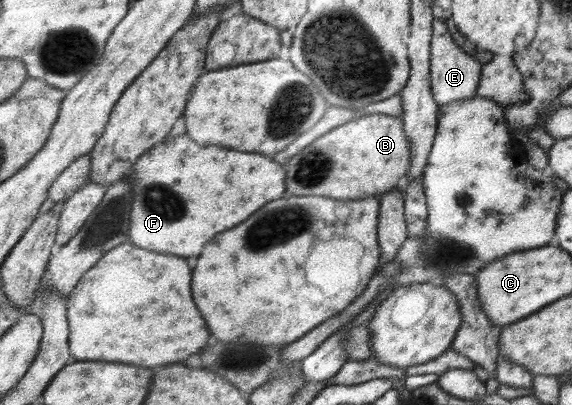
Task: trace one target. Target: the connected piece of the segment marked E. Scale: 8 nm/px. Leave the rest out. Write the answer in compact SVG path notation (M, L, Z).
M433 19L433 37L432 52L430 61L430 81L433 91L433 99L438 105L447 105L447 103L455 103L463 101L463 99L471 99L476 95L479 89L480 70L483 65L475 58L469 56L465 51L461 51L451 35L447 33L445 21L441 19Z

